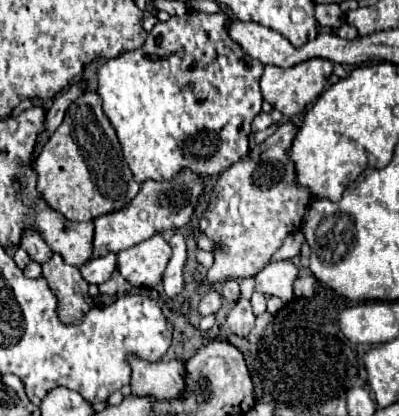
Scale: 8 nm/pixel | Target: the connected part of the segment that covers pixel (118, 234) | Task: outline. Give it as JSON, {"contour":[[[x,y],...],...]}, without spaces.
{"contour":[[[182,170],[172,182],[144,182],[138,196],[130,202],[130,206],[118,210],[116,214],[106,214],[104,218],[94,220],[92,258],[100,258],[108,252],[120,252],[132,248],[148,240],[152,234],[160,234],[168,228],[176,230],[186,226],[190,222],[194,206],[198,204],[202,190],[204,190],[202,180],[196,178],[196,174],[188,174],[188,170]]]}

